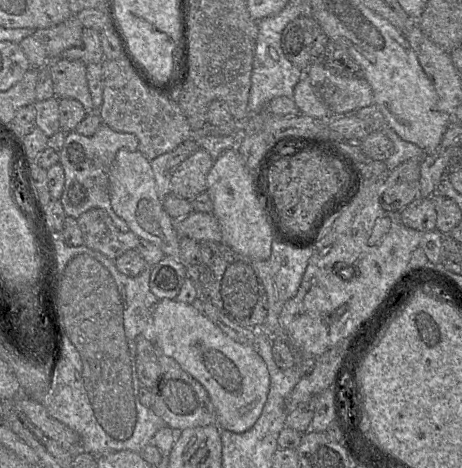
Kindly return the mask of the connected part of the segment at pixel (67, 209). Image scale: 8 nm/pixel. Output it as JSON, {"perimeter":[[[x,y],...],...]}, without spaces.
{"perimeter":[[[103,123],[93,136],[86,137],[75,131],[66,134],[64,145],[59,152],[59,163],[65,175],[60,201],[66,216],[77,219],[89,209],[100,208],[109,215],[120,231],[129,231],[125,221],[113,211],[109,196],[109,173],[119,150],[137,151],[138,139],[136,136],[114,131]]]}

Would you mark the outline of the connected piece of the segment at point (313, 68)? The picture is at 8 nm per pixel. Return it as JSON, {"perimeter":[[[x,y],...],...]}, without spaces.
{"perimeter":[[[311,64],[304,75],[331,114],[344,114],[374,104],[372,88],[364,78],[337,75],[323,64]]]}

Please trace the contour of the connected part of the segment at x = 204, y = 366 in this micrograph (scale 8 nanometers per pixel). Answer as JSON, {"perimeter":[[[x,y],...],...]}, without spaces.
{"perimeter":[[[176,299],[158,300],[151,315],[152,343],[166,356],[173,358],[181,368],[197,380],[208,392],[216,412],[220,429],[243,433],[253,427],[260,417],[270,388],[267,366],[255,346],[240,344],[228,337],[203,314],[196,304],[185,304]]]}

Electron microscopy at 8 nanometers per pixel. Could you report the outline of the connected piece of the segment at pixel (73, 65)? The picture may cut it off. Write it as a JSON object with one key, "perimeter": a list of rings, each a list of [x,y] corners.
{"perimeter":[[[60,57],[47,65],[56,98],[75,99],[83,105],[87,114],[97,112],[88,87],[86,64]]]}

